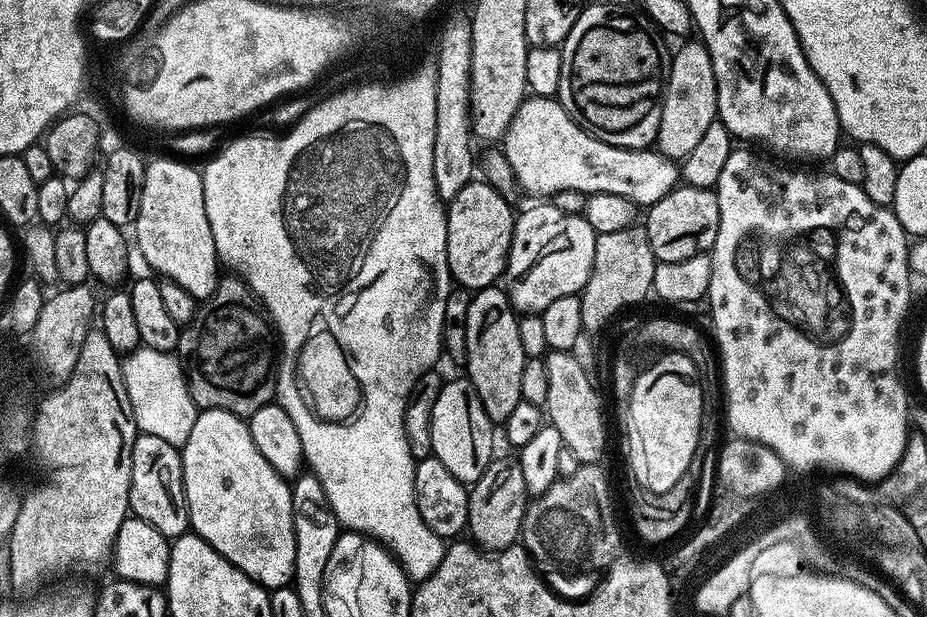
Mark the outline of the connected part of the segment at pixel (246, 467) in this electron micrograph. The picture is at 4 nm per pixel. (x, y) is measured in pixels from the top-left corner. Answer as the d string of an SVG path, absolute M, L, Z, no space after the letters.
M205 408L197 411L194 430L190 430L190 438L186 438L182 446L182 459L191 531L256 584L269 590L289 587L296 574L292 489L289 481L262 458L258 446L254 446L254 438L250 438L247 423L226 410Z

